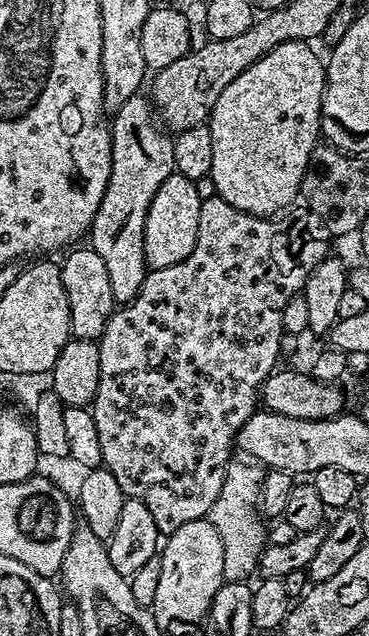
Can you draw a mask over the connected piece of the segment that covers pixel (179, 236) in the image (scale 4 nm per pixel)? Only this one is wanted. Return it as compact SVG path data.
M176 171L163 179L163 187L159 187L159 191L155 191L155 199L151 199L151 207L147 211L147 227L143 227L143 251L149 269L171 267L191 255L199 235L201 202L195 191L195 181Z

